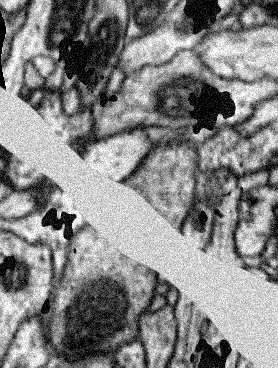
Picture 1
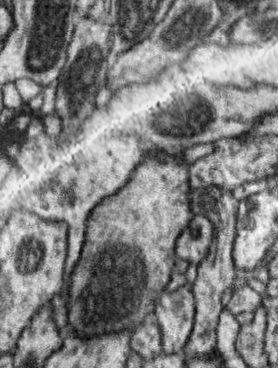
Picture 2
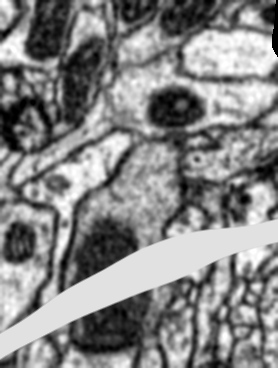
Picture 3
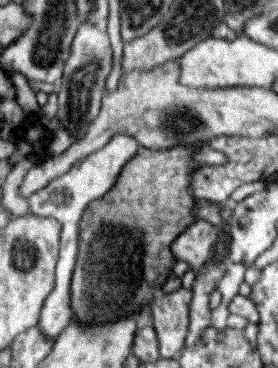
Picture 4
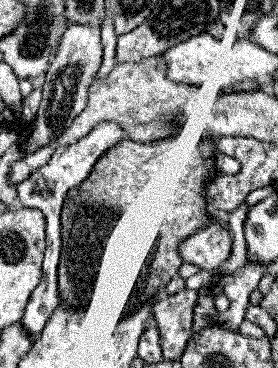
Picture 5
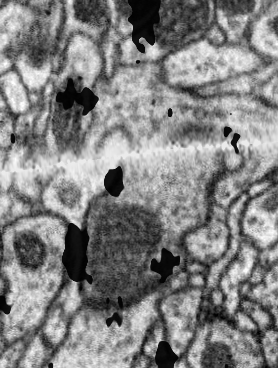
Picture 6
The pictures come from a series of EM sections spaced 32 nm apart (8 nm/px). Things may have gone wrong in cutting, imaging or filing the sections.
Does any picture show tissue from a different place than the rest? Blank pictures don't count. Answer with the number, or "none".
none

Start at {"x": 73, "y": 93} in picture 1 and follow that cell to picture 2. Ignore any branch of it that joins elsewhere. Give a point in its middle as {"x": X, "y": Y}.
{"x": 53, "y": 125}

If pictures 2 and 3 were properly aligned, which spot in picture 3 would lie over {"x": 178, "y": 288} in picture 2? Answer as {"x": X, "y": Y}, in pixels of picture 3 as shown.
{"x": 179, "y": 310}

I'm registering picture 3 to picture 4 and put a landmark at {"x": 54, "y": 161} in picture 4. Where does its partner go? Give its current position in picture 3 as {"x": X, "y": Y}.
{"x": 50, "y": 150}

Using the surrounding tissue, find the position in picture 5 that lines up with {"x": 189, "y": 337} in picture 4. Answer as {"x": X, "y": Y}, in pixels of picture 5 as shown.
{"x": 192, "y": 338}

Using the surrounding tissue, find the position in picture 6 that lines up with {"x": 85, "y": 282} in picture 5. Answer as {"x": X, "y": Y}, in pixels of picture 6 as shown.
{"x": 109, "y": 290}

